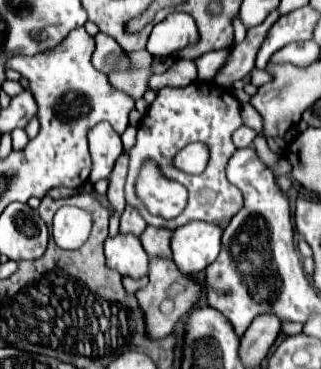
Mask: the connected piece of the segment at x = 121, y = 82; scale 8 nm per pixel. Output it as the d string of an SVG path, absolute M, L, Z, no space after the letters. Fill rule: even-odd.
M142 49L142 51L136 51L136 53L128 53L128 59L132 61L132 67L128 67L126 71L112 71L108 75L108 79L114 87L122 89L132 99L140 99L144 95L144 91L148 89L150 77L154 75L150 71L152 55L148 55L148 51Z

